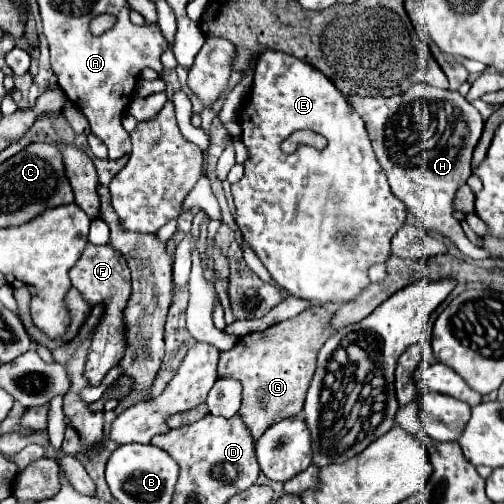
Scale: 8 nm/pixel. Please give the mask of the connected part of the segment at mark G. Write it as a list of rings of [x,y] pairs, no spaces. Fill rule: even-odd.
[[[310,305],[300,315],[268,327],[266,331],[248,333],[236,341],[234,349],[220,353],[218,377],[238,379],[244,387],[240,415],[250,427],[254,441],[284,415],[298,415],[304,407],[308,387],[316,371],[316,355],[324,341],[334,333],[328,323],[332,313],[320,305]]]

